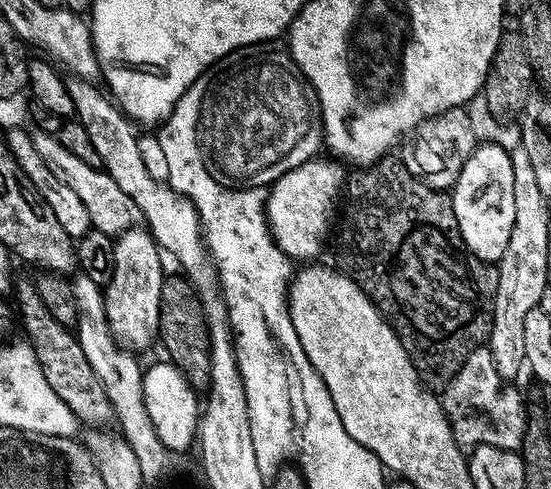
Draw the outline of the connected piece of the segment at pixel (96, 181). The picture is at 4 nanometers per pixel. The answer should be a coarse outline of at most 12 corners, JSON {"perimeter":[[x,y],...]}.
{"perimeter":[[56,136],[35,152],[83,200],[92,229],[116,236],[142,221],[109,174],[71,156]]}

